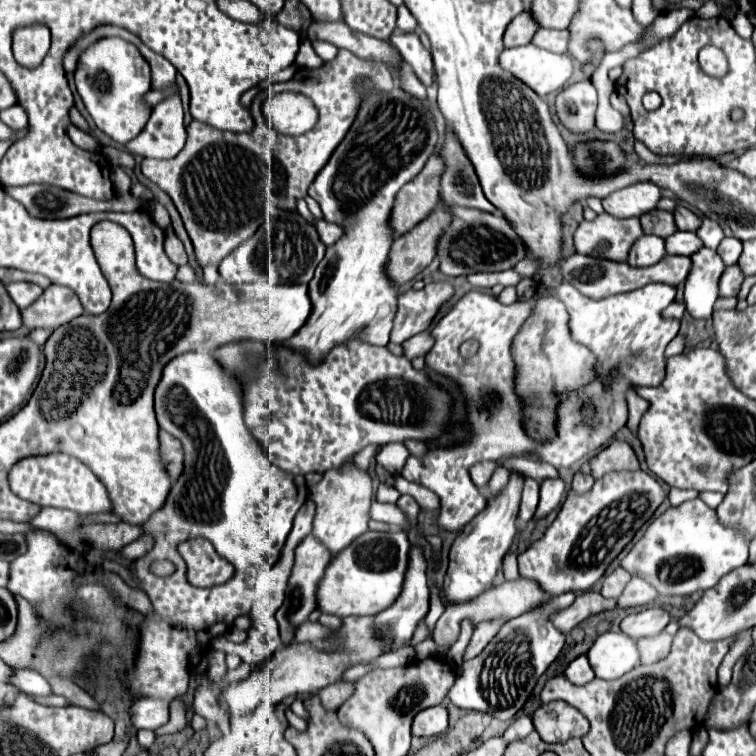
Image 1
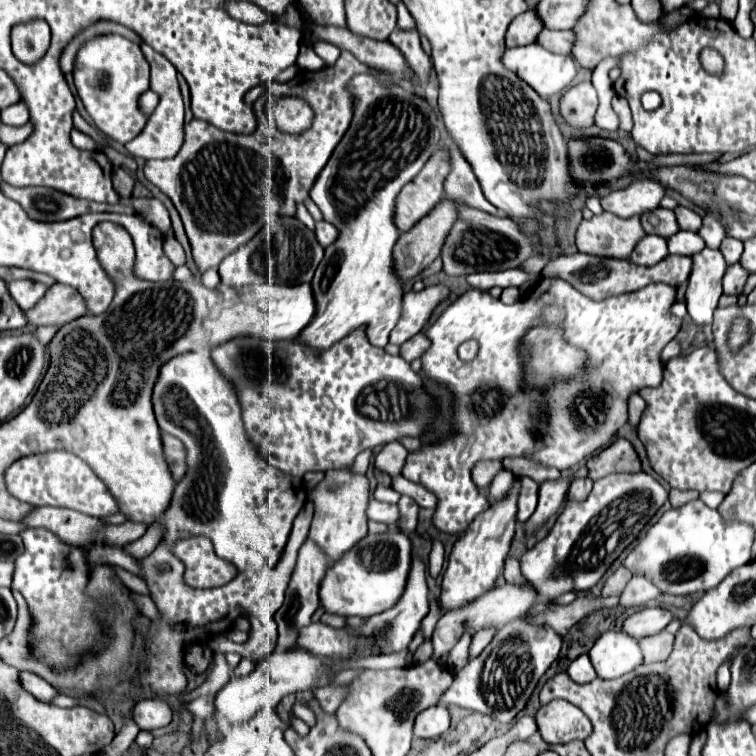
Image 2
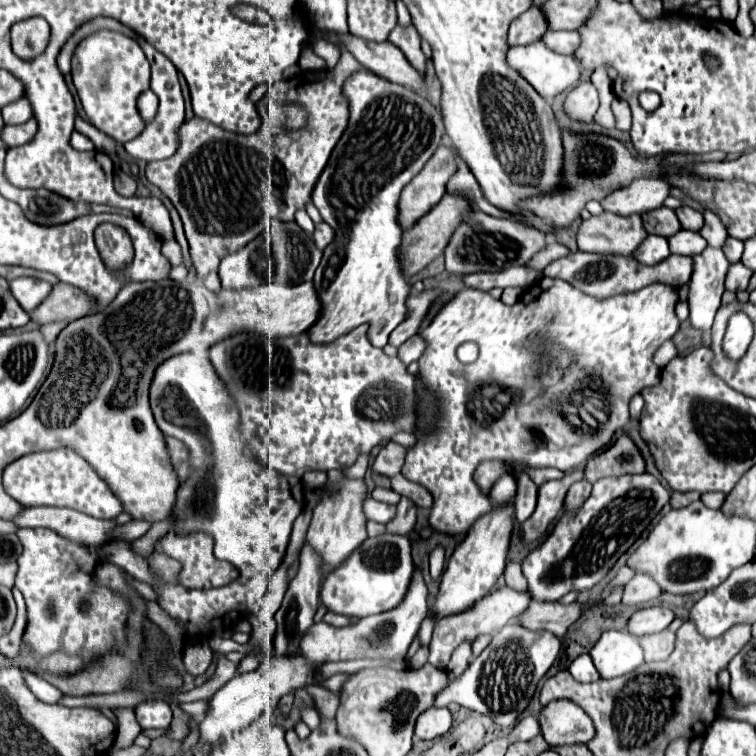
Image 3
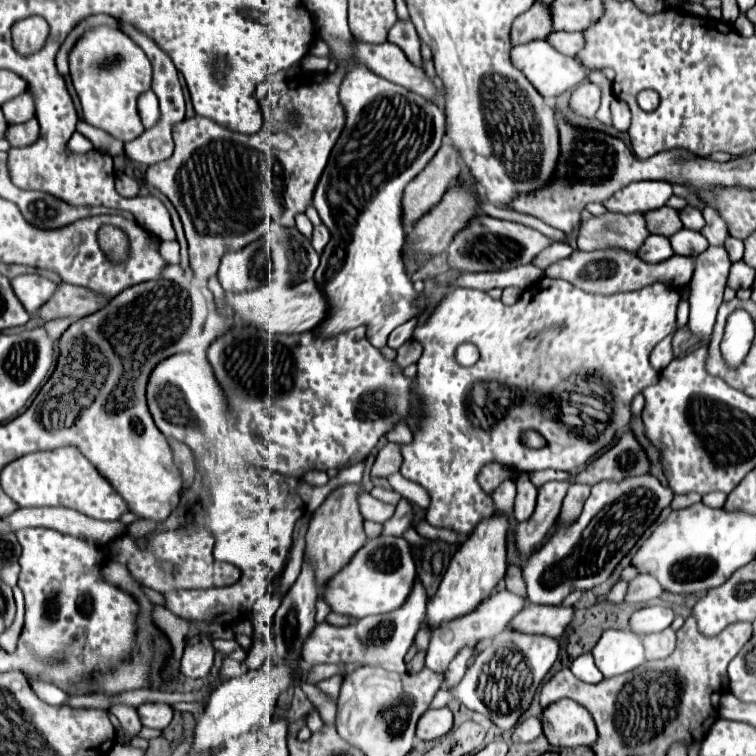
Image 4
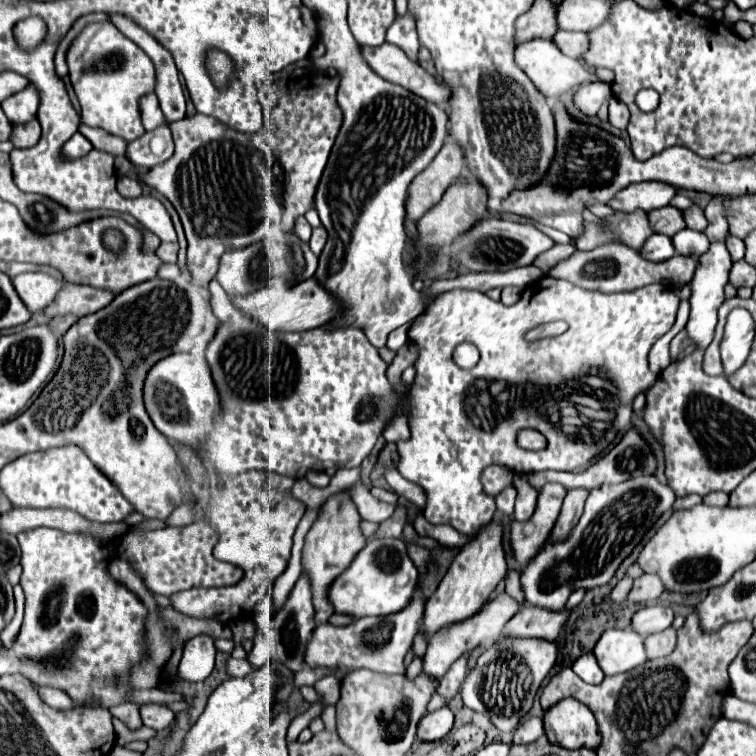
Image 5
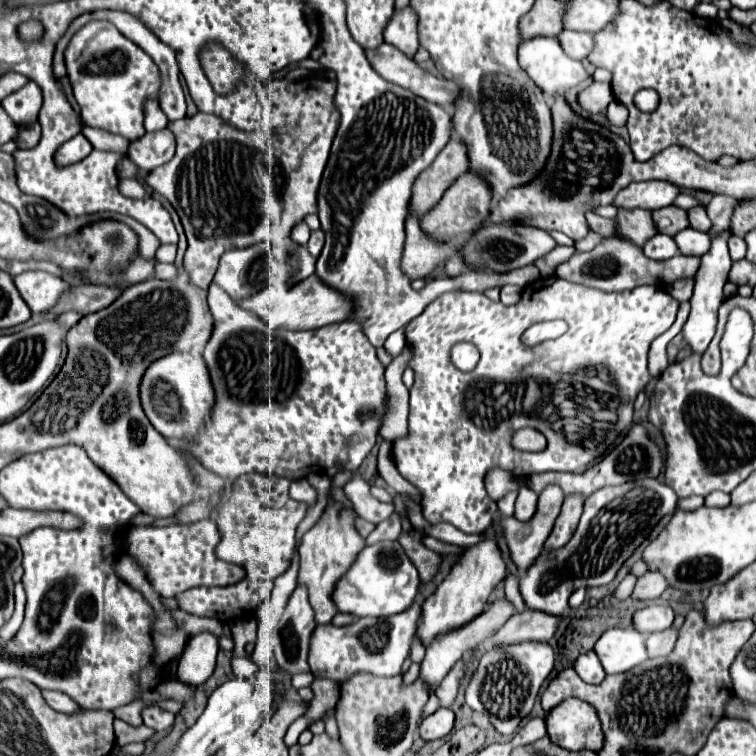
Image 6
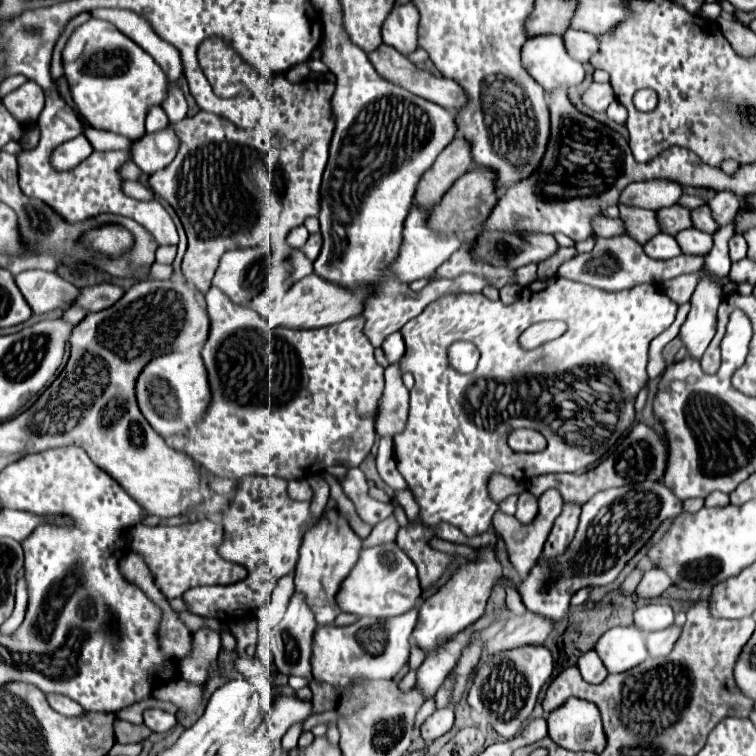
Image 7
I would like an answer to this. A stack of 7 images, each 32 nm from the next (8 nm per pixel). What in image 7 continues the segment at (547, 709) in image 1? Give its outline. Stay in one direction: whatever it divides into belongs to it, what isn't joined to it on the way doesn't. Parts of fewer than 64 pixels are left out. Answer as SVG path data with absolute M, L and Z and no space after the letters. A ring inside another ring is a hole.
M568 698L560 710L548 716L548 732L558 746L572 752L584 750L602 754L606 748L600 710L596 704L580 698Z

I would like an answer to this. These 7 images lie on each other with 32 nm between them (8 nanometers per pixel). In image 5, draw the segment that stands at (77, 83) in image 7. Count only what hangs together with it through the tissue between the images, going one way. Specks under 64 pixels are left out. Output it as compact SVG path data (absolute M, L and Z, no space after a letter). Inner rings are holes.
M94 22L88 24L70 44L66 54L68 70L70 70L70 82L74 86L76 98L82 108L82 122L94 128L102 128L110 134L116 134L128 142L140 138L146 130L142 126L142 114L140 114L140 98L154 92L156 88L156 68L148 54L142 52L132 40L128 40L112 22Z

